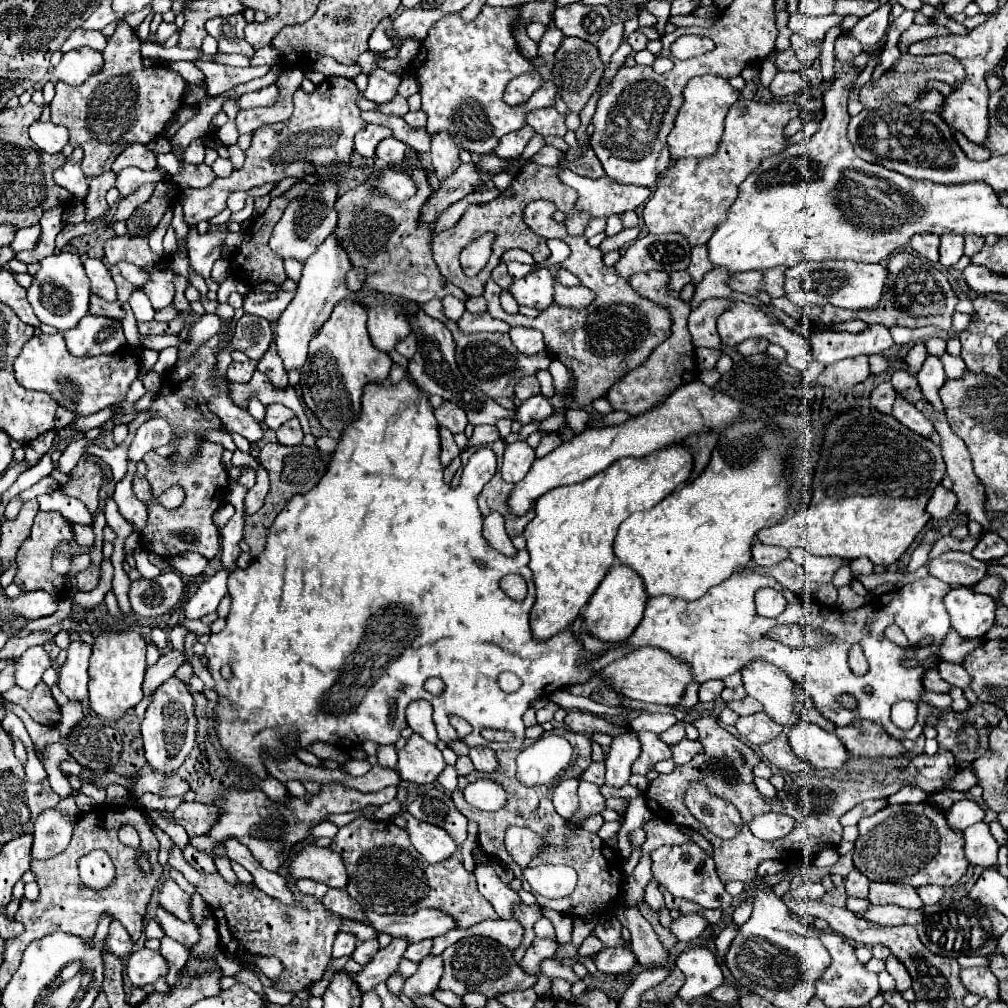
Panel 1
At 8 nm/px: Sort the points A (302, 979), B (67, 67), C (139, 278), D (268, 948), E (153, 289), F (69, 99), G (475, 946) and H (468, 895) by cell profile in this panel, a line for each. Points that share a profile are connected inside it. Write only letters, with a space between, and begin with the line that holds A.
A D
B
C
E
F
G
H

